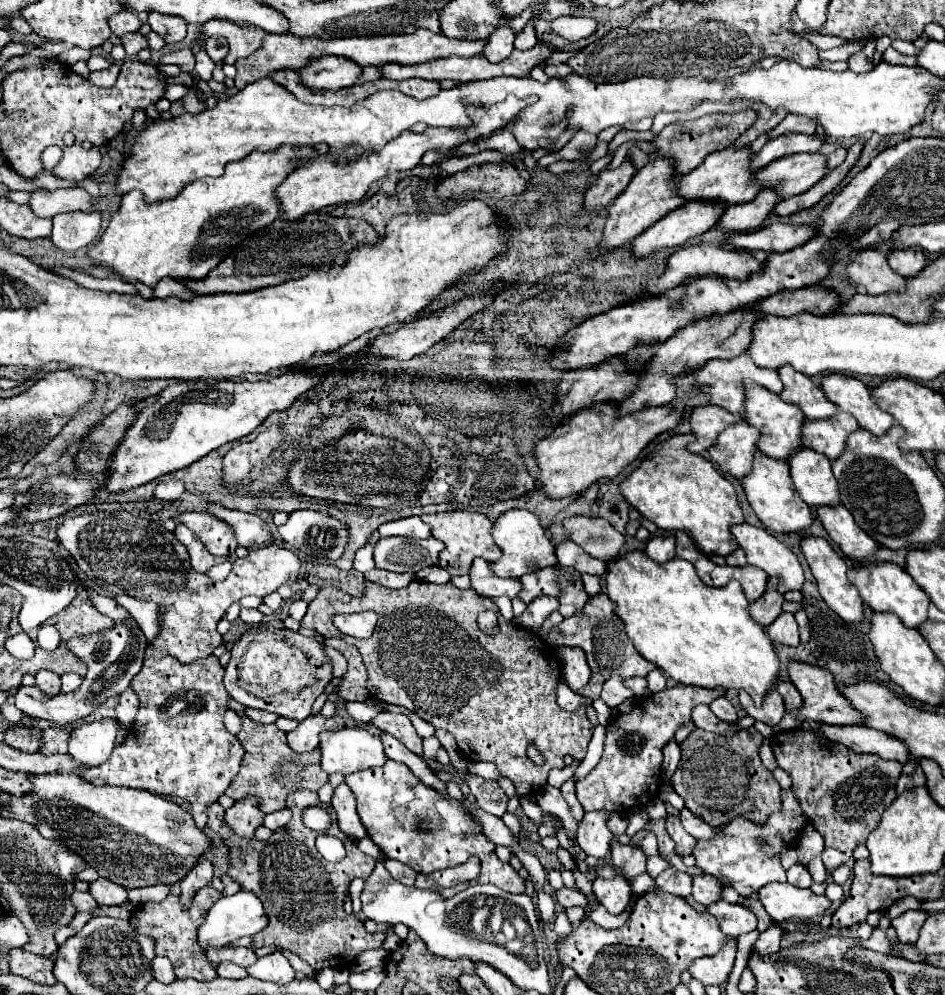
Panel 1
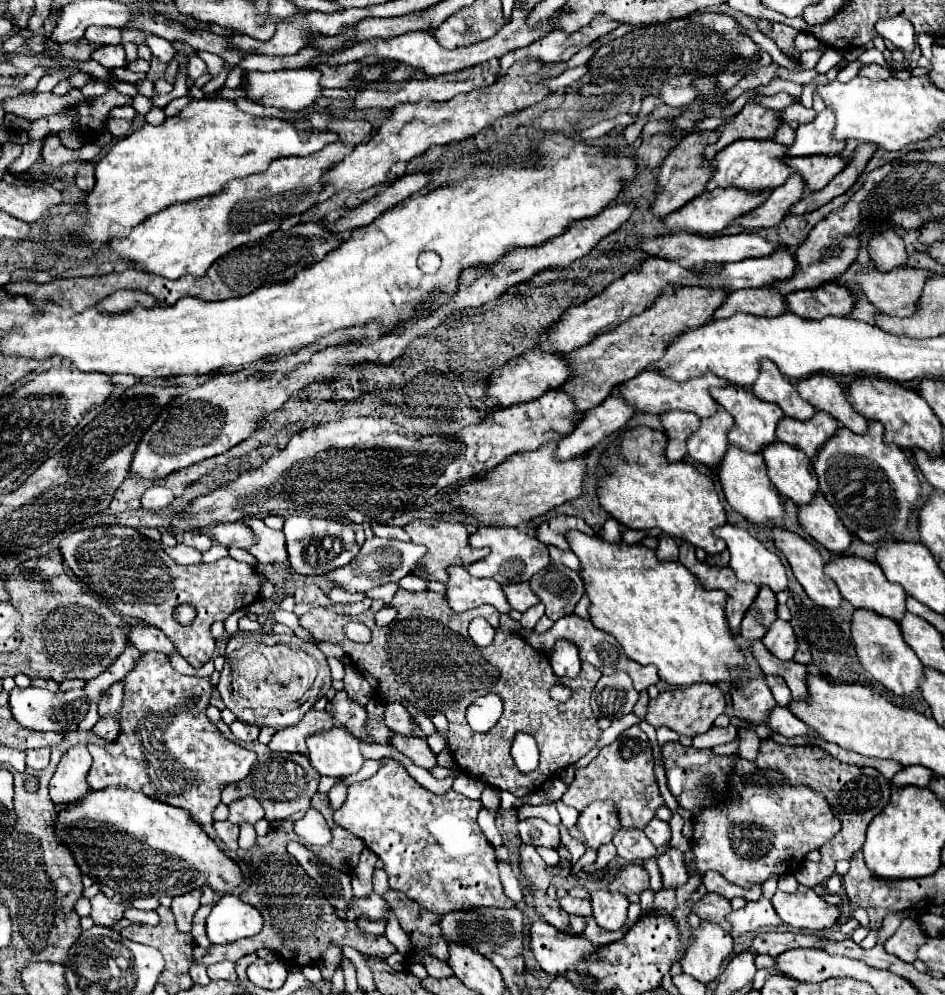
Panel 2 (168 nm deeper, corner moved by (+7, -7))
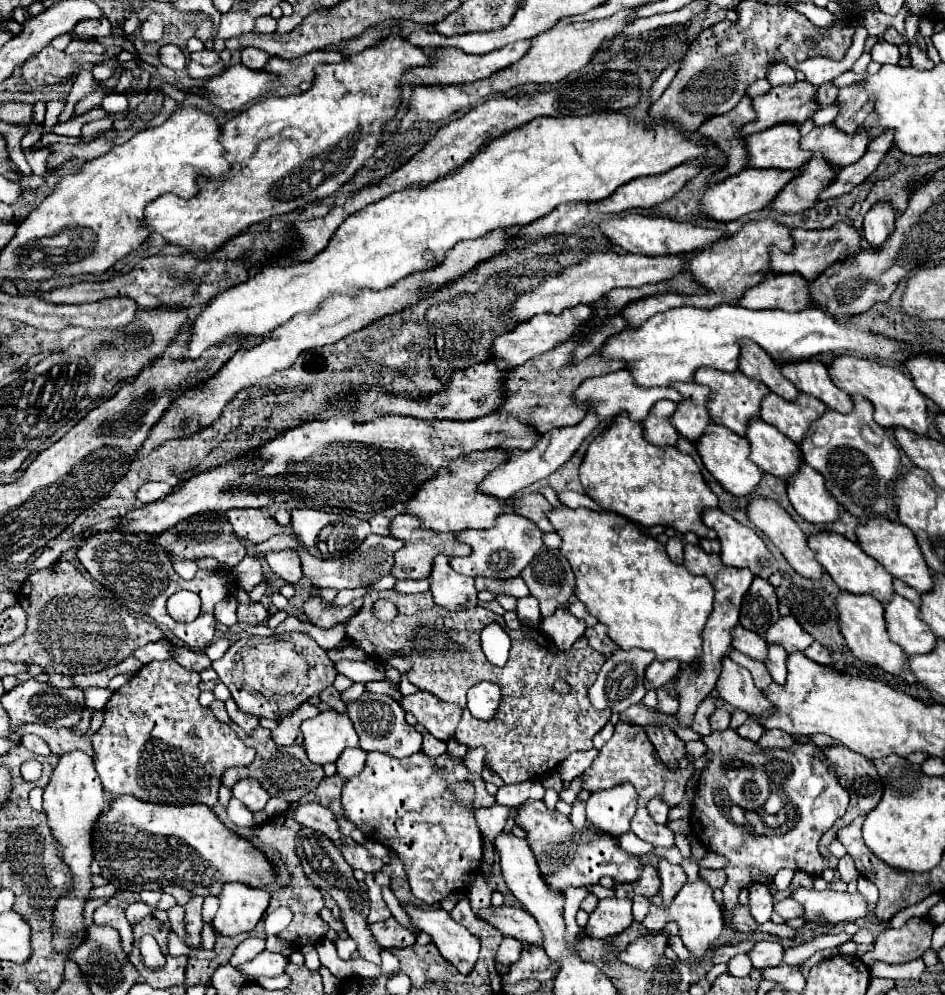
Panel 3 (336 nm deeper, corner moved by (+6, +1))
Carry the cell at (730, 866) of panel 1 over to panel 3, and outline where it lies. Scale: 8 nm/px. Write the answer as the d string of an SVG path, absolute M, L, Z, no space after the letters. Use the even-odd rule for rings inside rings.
M713 731L707 737L701 737L707 745L707 755L711 763L701 773L695 799L693 799L693 813L691 813L691 827L695 837L707 851L713 851L727 859L727 883L723 887L725 905L731 909L737 905L737 895L743 887L755 885L751 879L751 869L757 867L767 879L787 867L793 871L807 871L809 875L817 877L823 869L835 869L837 859L829 857L823 859L817 851L817 843L821 835L845 815L849 805L847 791L839 785L837 773L829 763L823 759L823 753L817 745L795 743L795 747L787 751L777 749L759 749L757 743L743 739L737 731Z

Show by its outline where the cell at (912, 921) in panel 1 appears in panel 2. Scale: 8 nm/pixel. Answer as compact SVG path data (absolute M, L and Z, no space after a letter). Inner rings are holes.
M904 919L900 923L898 931L884 943L884 949L890 955L902 959L904 963L914 963L918 959L916 951L918 951L920 945L926 943L926 939L928 937L924 935L924 931L922 931L922 927L920 927L918 921Z

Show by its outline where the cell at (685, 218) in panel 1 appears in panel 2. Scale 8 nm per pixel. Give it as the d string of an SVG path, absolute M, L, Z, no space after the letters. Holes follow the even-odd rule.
M726 187L726 189L714 189L714 191L704 191L700 197L688 201L684 207L678 211L670 213L664 221L670 231L688 231L688 233L702 233L702 235L714 235L720 233L724 227L728 227L734 219L742 217L744 213L754 211L758 205L762 205L768 199L768 191L742 191L738 187Z

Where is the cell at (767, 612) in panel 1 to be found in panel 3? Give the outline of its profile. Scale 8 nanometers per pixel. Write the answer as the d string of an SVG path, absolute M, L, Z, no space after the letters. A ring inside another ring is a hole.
M755 577L751 589L743 597L741 605L741 625L757 635L765 635L765 631L779 619L777 611L777 595L769 581Z

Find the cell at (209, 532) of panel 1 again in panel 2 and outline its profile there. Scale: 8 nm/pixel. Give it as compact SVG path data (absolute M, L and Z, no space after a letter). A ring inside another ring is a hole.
M242 521L214 525L214 529L210 529L210 533L212 533L212 537L214 537L216 543L220 543L220 545L224 545L228 549L230 547L248 549L248 547L252 547L256 543L256 535Z

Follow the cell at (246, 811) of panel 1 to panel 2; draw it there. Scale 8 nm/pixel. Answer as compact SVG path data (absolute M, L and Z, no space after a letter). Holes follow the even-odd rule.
M242 797L234 803L230 803L230 817L228 821L240 825L240 823L256 823L264 817L264 809L254 797Z

